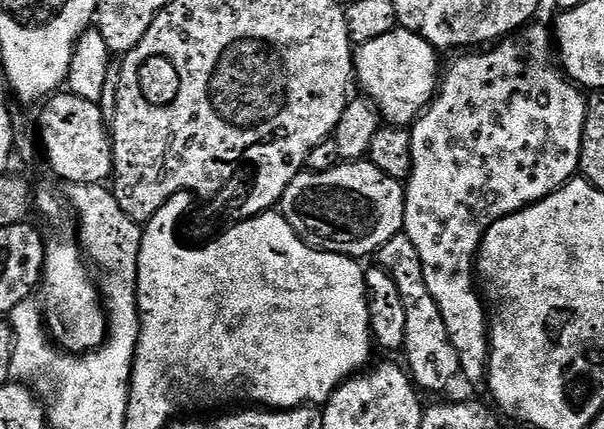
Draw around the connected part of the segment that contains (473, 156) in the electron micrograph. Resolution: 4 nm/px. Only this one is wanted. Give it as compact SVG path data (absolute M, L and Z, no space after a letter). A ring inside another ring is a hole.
M529 23L522 29L503 38L499 43L485 48L483 51L472 51L469 57L460 57L452 66L445 68L442 80L432 98L432 104L416 118L411 126L412 154L414 167L409 175L404 190L404 227L402 232L408 236L410 243L418 251L418 259L422 259L422 275L426 279L426 287L430 287L430 295L434 295L434 303L438 303L438 311L442 311L442 323L446 323L446 335L450 335L450 343L454 343L454 351L458 351L460 377L472 385L483 386L488 379L488 350L490 348L490 317L486 312L485 302L478 292L476 274L476 254L480 251L480 241L485 231L498 219L517 213L527 205L533 205L546 195L558 191L567 181L577 176L582 151L582 135L586 123L588 102L585 94L562 72L557 58L554 56L554 37L544 25Z

